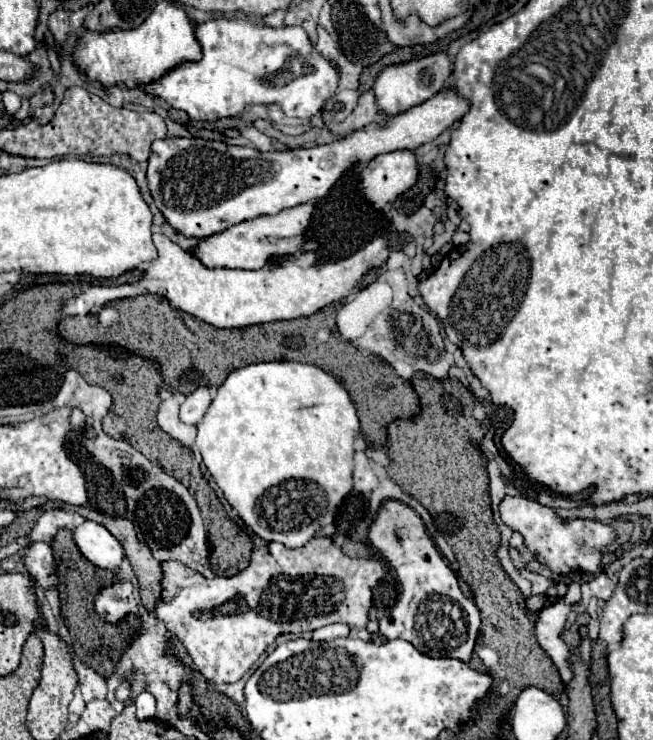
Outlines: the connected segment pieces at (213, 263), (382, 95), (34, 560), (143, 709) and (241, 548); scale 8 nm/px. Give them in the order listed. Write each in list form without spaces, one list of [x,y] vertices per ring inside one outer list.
[[[303,203],[297,207],[283,209],[277,215],[261,215],[257,219],[243,221],[239,225],[229,227],[223,233],[203,239],[193,253],[207,267],[229,267],[229,269],[261,269],[263,265],[267,265],[271,257],[299,257],[299,253],[315,249],[315,241],[307,237],[307,225],[311,223],[311,213],[315,213],[315,205]]]
[[[445,51],[431,53],[431,55],[415,59],[415,61],[407,61],[403,65],[389,65],[387,69],[383,69],[383,73],[377,77],[377,81],[373,85],[377,105],[379,105],[381,113],[385,113],[389,117],[403,113],[407,109],[431,99],[433,95],[437,95],[441,91],[441,87],[445,85],[445,81],[449,79],[449,75],[451,75],[451,61]]]
[[[33,543],[33,545],[29,545],[25,549],[21,561],[23,561],[27,571],[37,579],[37,583],[43,589],[55,585],[57,575],[53,571],[63,565],[61,559],[55,559],[53,549],[47,543]]]
[[[139,693],[137,699],[135,699],[135,705],[137,705],[137,717],[139,719],[149,719],[153,717],[155,713],[155,699],[151,693]]]
[[[211,493],[209,513],[205,515],[207,537],[211,545],[211,565],[217,575],[233,577],[243,571],[253,553],[251,537],[227,515],[217,495]]]

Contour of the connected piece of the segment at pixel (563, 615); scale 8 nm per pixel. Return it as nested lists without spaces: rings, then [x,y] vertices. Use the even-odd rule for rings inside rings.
[[[571,583],[567,593],[557,599],[555,603],[547,605],[545,609],[541,609],[537,613],[537,623],[535,623],[535,635],[539,645],[545,649],[545,653],[553,659],[553,663],[557,665],[561,679],[567,683],[571,679],[571,669],[567,665],[567,657],[569,657],[569,649],[561,639],[561,631],[565,627],[567,615],[571,613],[573,605],[581,599],[581,589],[579,583]]]

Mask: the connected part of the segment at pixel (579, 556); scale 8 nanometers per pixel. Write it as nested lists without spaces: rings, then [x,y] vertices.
[[[505,497],[499,511],[503,523],[525,537],[525,545],[529,547],[529,551],[533,551],[541,563],[545,563],[553,573],[559,575],[567,575],[577,569],[593,573],[599,571],[601,549],[615,539],[615,531],[607,525],[585,519],[563,523],[563,519],[559,519],[553,509],[543,507],[537,501],[525,501],[521,497]]]

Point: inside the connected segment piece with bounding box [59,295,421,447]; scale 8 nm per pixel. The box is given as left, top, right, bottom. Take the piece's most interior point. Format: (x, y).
(192, 354)

